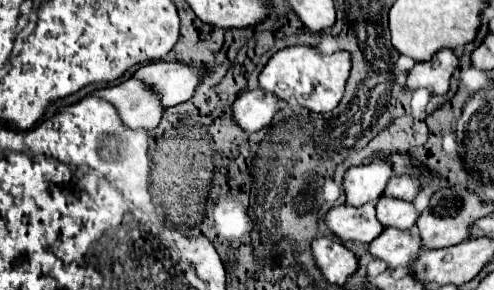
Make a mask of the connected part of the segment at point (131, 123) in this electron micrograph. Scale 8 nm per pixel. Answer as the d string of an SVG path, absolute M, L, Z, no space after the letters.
M134 78L94 90L90 96L96 96L100 100L114 104L120 120L130 130L156 128L164 110L160 106L158 96L150 88L146 88L146 84Z

